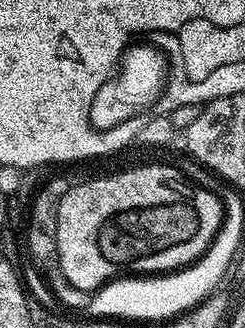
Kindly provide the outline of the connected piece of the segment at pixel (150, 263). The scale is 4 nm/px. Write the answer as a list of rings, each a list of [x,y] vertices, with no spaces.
[[[144,164],[85,184],[73,183],[58,206],[54,235],[62,274],[70,286],[92,294],[125,274],[168,274],[199,260],[219,232],[221,223],[219,195],[191,184],[176,168]]]

